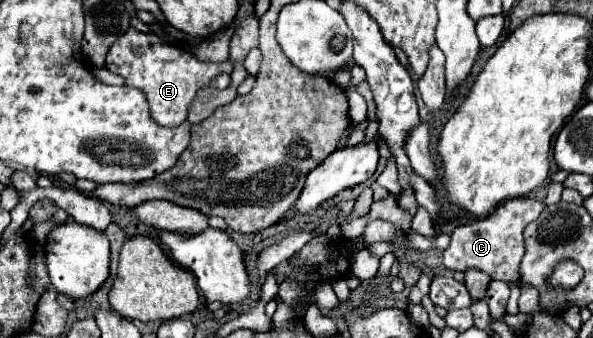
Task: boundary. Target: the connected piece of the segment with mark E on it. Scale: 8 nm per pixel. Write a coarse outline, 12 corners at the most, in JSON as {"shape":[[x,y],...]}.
{"shape":[[129,28],[105,68],[139,88],[159,126],[179,126],[231,70]]}

